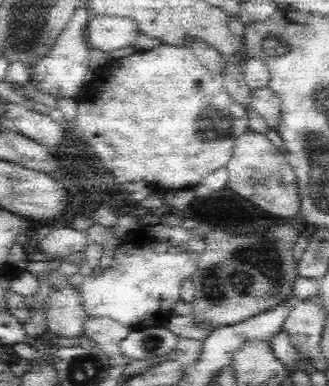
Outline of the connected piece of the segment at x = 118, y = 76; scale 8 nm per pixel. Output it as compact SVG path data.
M163 43L147 51L110 59L88 81L84 98L78 102L76 118L65 124L65 130L92 146L104 168L112 172L116 184L147 182L164 190L193 188L205 176L228 164L236 138L250 130L246 109L228 94L222 75L208 70L184 45Z

